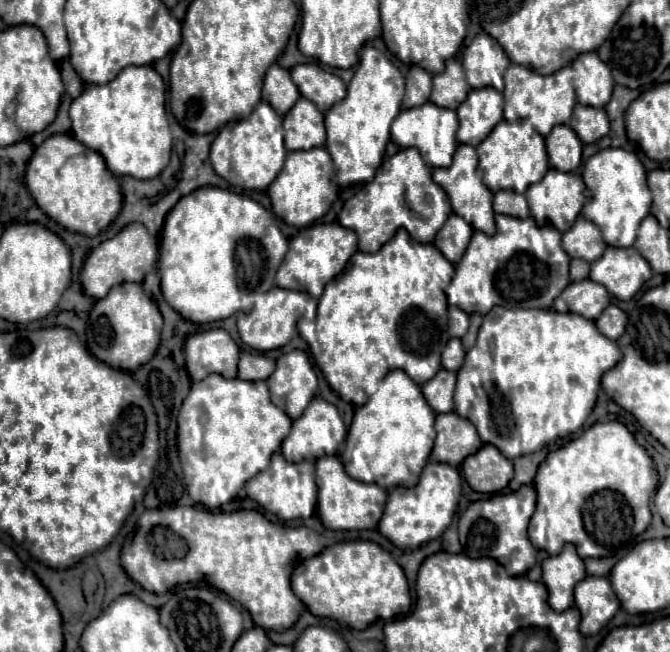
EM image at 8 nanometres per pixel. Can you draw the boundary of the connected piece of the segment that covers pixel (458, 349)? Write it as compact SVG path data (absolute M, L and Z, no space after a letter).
M450 338L444 352L441 354L441 365L446 370L452 370L456 372L460 366L462 366L462 360L464 360L464 348L462 348L462 342L458 338Z

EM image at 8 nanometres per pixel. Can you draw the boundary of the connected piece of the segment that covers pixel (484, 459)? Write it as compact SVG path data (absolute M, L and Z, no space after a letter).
M482 446L472 458L466 458L462 464L466 482L476 492L500 492L508 486L514 476L512 460L504 458L496 446Z

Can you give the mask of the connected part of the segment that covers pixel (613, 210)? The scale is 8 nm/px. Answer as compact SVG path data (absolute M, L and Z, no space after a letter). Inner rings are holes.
M606 148L594 154L584 166L584 184L590 200L582 208L582 216L594 222L608 246L632 246L640 222L650 214L652 194L646 184L646 170L634 152L622 148Z

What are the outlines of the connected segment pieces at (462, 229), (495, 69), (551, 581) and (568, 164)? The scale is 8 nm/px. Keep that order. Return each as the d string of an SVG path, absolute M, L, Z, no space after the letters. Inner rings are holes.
M452 214L448 218L448 222L444 224L444 228L438 232L434 246L452 262L460 262L464 250L468 248L468 242L472 238L472 228L456 214Z
M480 32L462 54L462 66L470 88L492 86L502 92L508 64L510 60L502 46L486 32Z
M564 546L558 556L550 556L542 562L544 584L550 592L550 606L556 612L562 612L574 604L574 586L584 580L586 566L582 558L576 554L574 546Z
M554 126L546 138L548 164L560 172L576 172L582 156L582 142L568 126Z

